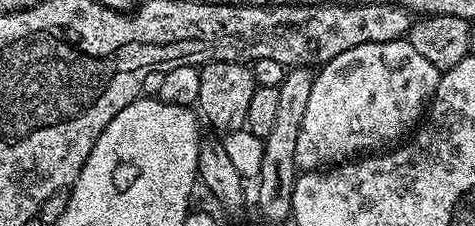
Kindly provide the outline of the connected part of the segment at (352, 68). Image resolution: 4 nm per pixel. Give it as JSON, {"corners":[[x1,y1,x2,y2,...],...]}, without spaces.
{"corners":[[396,39,394,41,380,41,378,44,358,45,356,48,350,48,347,52,342,52,334,60,325,63,314,76,314,87,310,90,309,107,303,117,303,132,298,134,298,145,295,149,295,162,297,167,304,172,318,170,333,165,339,165,346,162,349,158,357,157,361,154,368,154,393,145,404,132,409,133,423,117,427,106,431,103,431,98,436,94,437,86,440,83,441,71,434,68,430,60,423,59,413,47,410,46,407,39]]}

